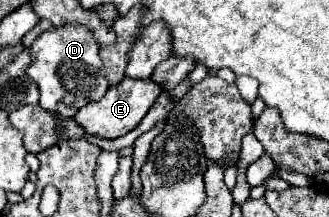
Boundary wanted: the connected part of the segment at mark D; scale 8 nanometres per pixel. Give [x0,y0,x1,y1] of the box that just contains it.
[26,26,108,118]

